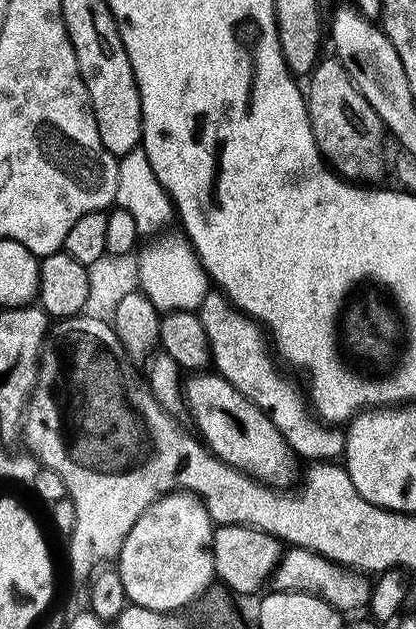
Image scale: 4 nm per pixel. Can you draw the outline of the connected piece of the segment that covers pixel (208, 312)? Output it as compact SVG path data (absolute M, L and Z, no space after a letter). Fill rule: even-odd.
M209 291L199 307L198 316L206 331L208 349L212 352L211 364L215 372L225 377L234 388L242 391L242 395L246 395L246 399L250 399L250 403L254 403L254 407L266 414L270 423L274 423L274 427L282 433L282 439L286 439L297 458L304 460L305 457L305 462L308 463L328 463L343 454L343 432L314 419L301 390L299 393L276 370L277 362L270 356L265 330L257 322L239 309L230 307L228 298L219 291Z

